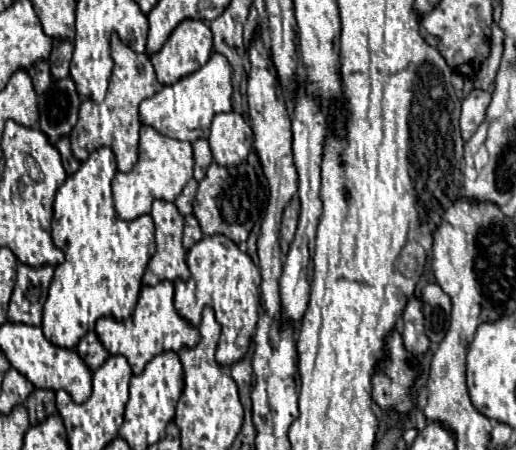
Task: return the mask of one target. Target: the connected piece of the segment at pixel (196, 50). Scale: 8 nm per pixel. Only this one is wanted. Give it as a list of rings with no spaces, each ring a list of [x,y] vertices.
[[[185,19],[173,29],[167,43],[157,53],[151,53],[151,63],[159,83],[171,85],[171,81],[179,81],[183,73],[193,73],[199,69],[211,51],[211,29],[199,19]]]

